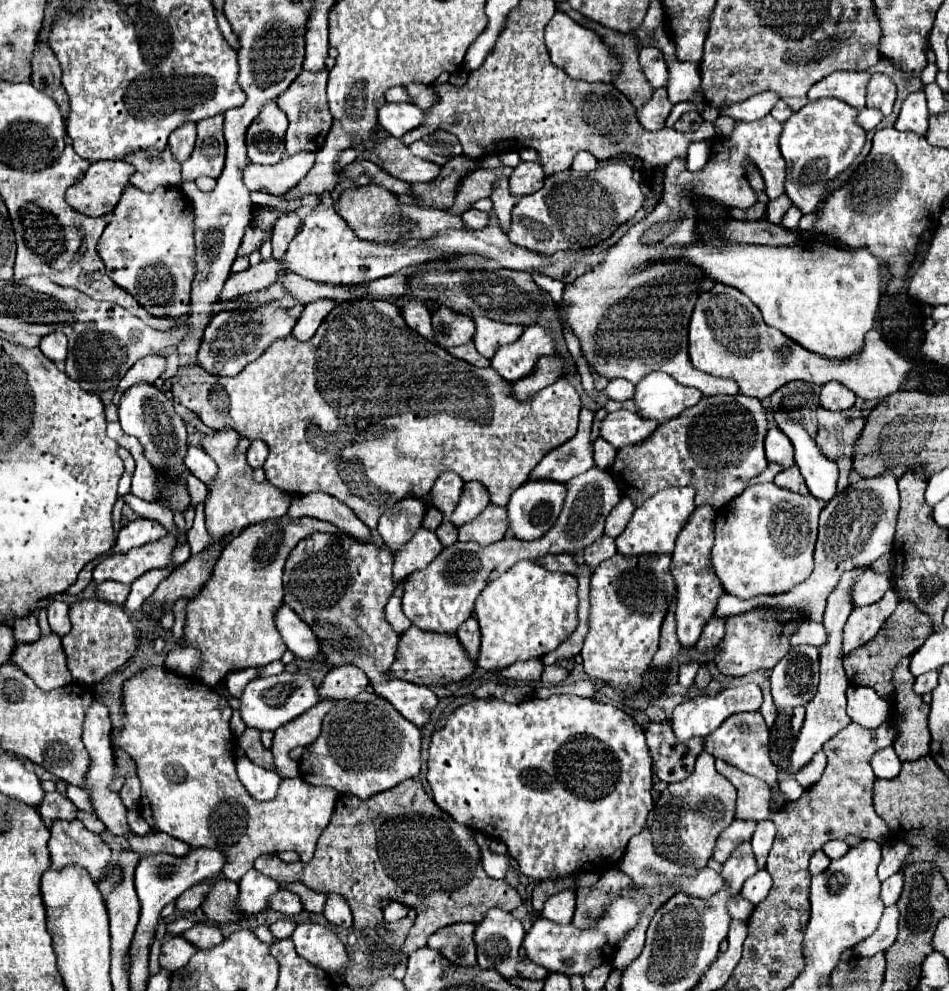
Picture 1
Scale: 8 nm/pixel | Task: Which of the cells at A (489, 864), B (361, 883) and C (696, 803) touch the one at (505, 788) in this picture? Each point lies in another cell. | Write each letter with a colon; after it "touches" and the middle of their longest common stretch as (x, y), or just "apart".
A: touches (483, 834)
B: touches (451, 816)
C: touches (636, 834)

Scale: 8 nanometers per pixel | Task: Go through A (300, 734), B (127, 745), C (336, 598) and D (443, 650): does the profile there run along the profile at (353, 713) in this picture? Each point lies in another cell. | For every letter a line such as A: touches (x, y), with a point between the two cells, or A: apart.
A: touches (321, 724)
B: touches (319, 785)
C: touches (395, 708)
D: apart

